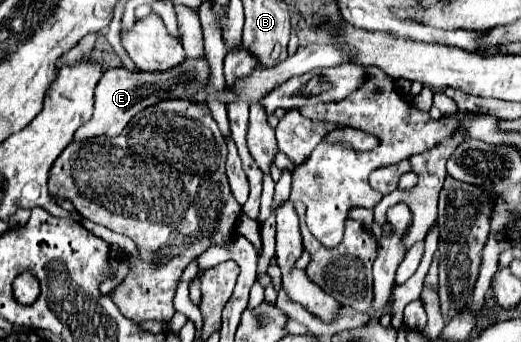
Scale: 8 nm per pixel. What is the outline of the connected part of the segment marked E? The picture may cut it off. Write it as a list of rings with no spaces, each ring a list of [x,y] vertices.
[[[206,56],[186,58],[182,66],[176,66],[174,70],[168,70],[166,74],[150,74],[142,70],[132,72],[124,66],[112,68],[100,78],[96,86],[94,116],[90,118],[90,122],[78,128],[78,132],[74,134],[74,140],[82,142],[92,136],[118,136],[140,110],[170,98],[192,98],[194,94],[198,94],[198,90],[206,90],[208,82],[210,82],[210,64]]]

